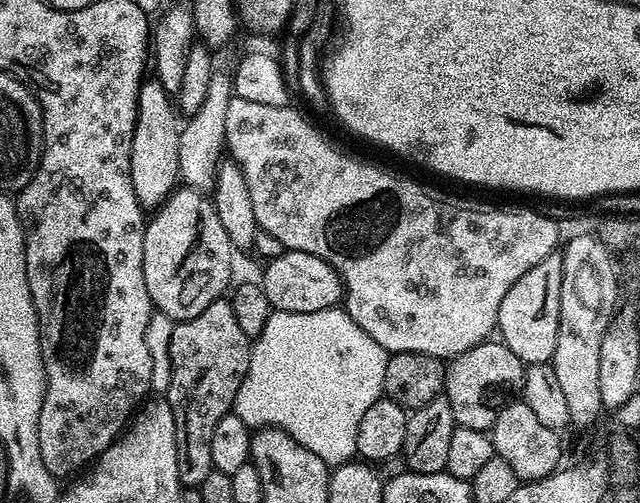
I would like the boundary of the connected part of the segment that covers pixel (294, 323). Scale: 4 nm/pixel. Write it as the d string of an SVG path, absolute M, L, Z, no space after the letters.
M334 308L323 312L273 310L267 324L263 324L263 332L252 343L249 351L247 376L243 376L243 384L239 384L239 392L233 401L232 413L237 414L239 420L243 420L243 424L247 424L250 428L273 426L277 430L287 432L296 442L303 444L303 448L315 452L315 456L319 456L319 460L323 460L330 468L342 466L345 462L354 461L357 454L359 420L363 420L363 412L367 412L367 408L371 408L371 404L375 404L375 400L379 400L385 393L385 373L387 372L388 359L387 351L379 344L375 344L375 340L371 340L371 336L367 336L367 332L363 332L363 328L359 328L359 324L355 324L355 320L351 320L351 316L344 309L341 311L341 308Z

